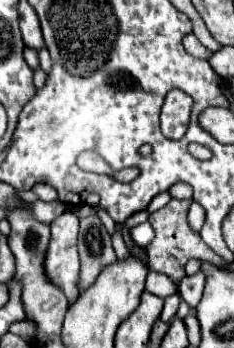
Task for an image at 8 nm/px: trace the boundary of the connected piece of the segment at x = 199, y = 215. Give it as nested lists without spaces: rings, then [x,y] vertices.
[[[193,201],[188,212],[188,222],[192,230],[199,232],[205,222],[205,210],[197,202]]]

